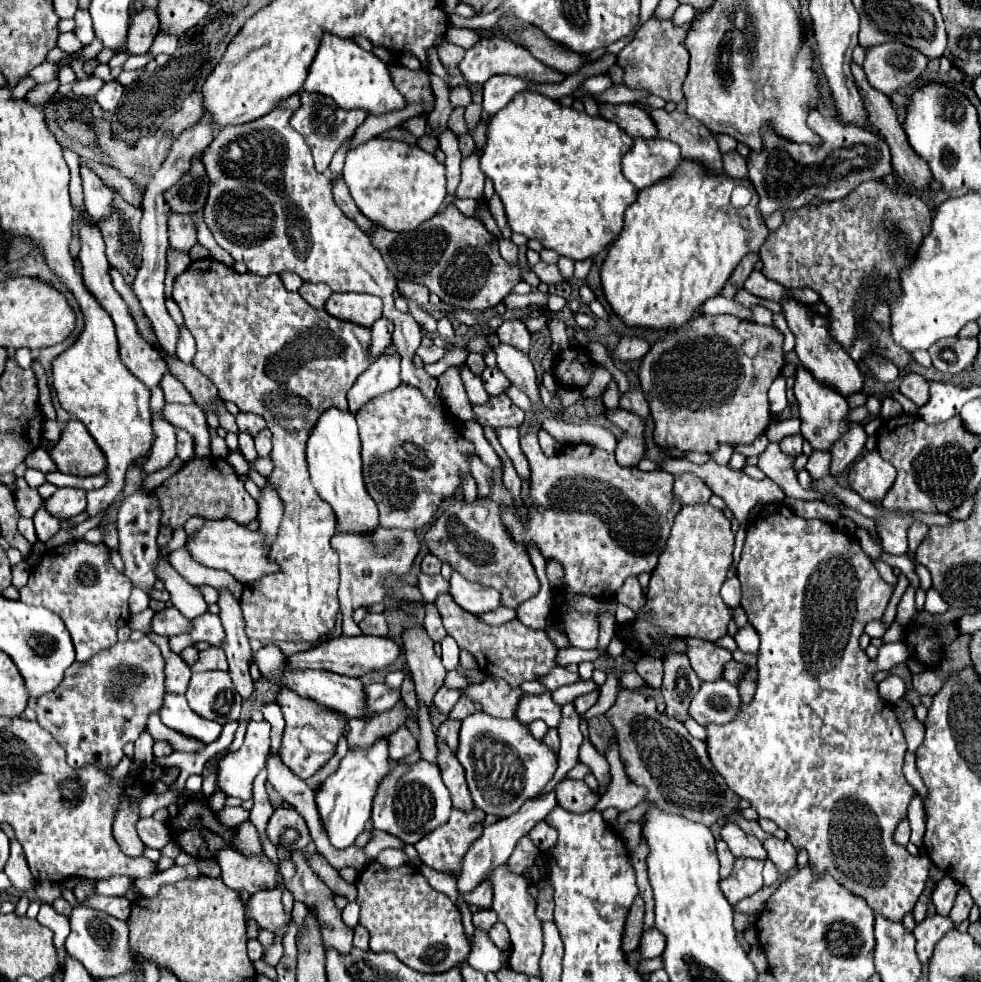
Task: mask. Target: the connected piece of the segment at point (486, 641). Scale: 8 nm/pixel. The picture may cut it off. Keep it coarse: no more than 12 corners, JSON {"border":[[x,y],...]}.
{"border":[[441,595],[447,633],[487,677],[519,689],[559,649],[519,619],[497,627]]}

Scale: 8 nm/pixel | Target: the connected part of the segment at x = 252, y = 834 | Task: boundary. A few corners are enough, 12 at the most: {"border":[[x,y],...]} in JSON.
{"border":[[246,820],[234,829],[243,855],[263,855],[256,827]]}

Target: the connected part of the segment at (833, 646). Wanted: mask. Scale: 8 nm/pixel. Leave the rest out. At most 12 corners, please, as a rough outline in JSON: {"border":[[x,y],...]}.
{"border":[[765,505],[737,577],[761,635],[727,787],[901,921],[931,859],[865,625],[857,541]]}

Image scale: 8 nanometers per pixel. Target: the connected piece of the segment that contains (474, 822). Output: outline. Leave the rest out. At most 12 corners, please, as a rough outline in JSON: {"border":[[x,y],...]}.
{"border":[[451,811],[415,849],[437,871],[461,871],[485,813]]}

